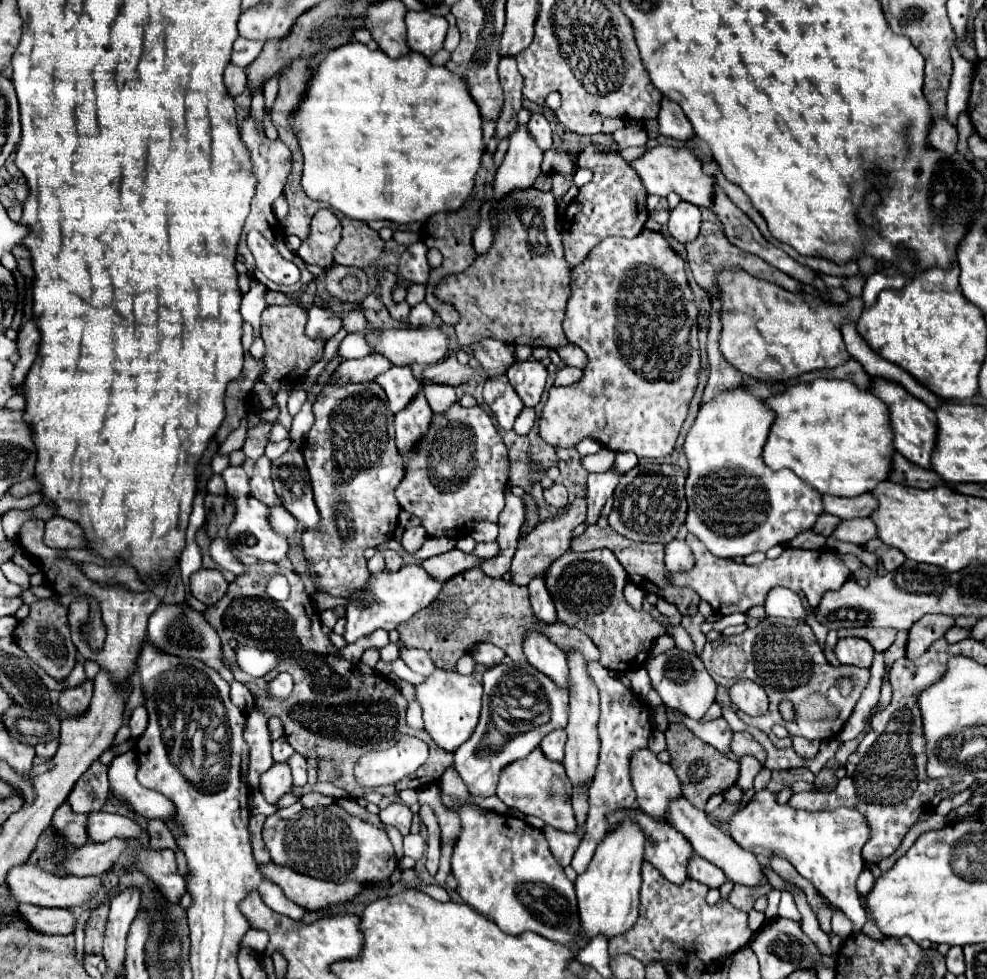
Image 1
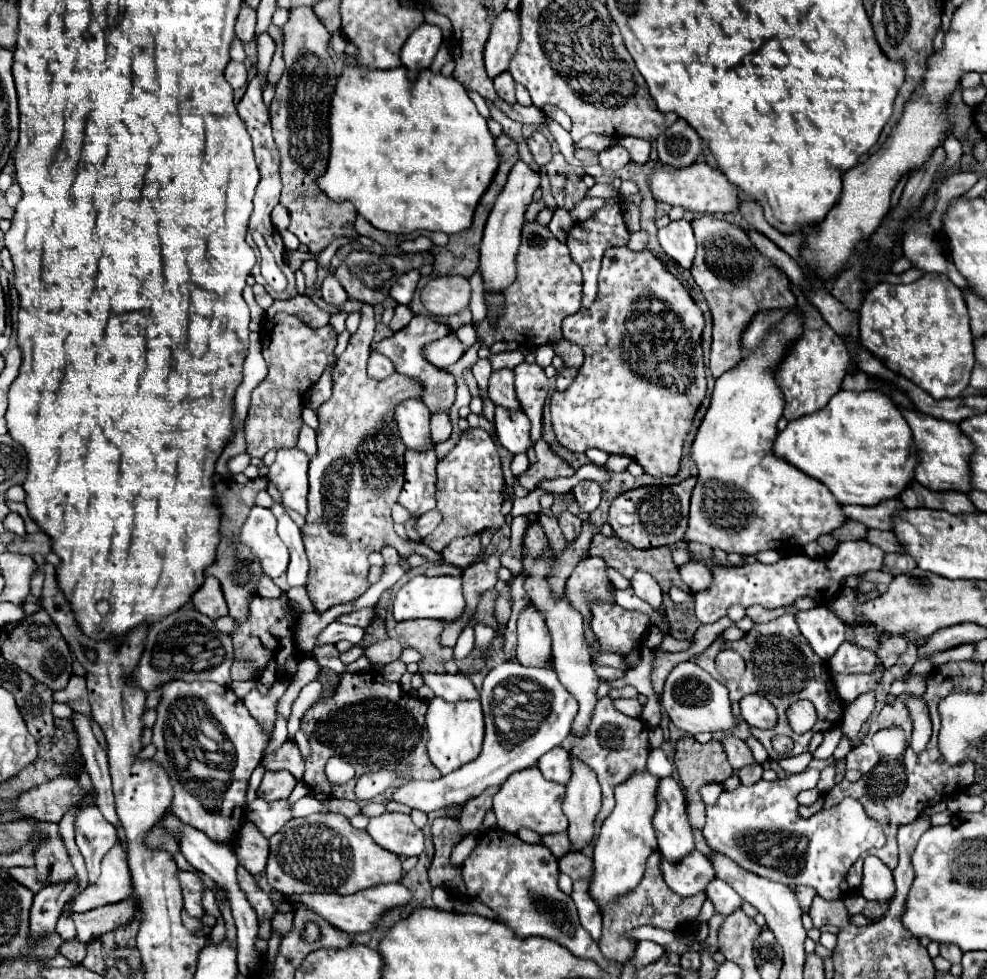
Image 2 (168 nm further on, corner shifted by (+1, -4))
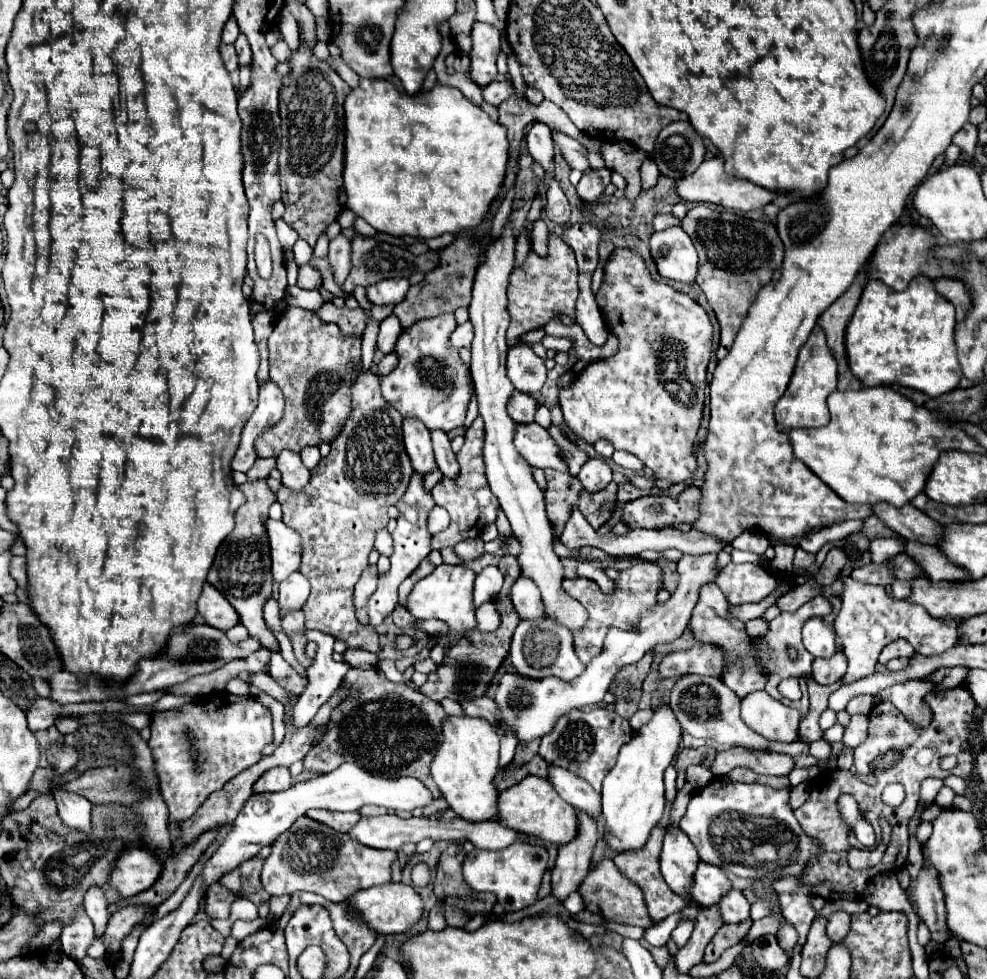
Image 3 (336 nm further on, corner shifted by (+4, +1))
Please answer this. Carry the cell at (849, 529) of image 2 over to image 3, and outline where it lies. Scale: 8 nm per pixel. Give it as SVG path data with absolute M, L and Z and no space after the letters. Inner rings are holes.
M870 516L864 520L864 526L862 526L862 534L868 538L868 540L874 540L874 538L890 538L890 536L896 536L892 530L888 530L876 516Z

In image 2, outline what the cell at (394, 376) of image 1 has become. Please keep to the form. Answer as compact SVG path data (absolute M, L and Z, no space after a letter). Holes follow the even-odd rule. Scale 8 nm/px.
M407 399L395 407L395 421L399 425L399 433L403 443L411 451L429 451L431 449L431 433L429 433L429 417L425 403L421 399Z

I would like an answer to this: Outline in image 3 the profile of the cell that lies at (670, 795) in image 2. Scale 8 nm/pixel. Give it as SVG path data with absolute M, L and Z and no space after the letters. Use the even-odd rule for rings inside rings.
M666 826L664 846L660 854L660 870L668 886L688 898L688 886L692 884L692 874L696 872L698 852L692 846L692 840L676 826Z

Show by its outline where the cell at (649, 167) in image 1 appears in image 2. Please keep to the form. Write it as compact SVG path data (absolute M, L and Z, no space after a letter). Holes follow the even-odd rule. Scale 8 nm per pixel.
M693 163L687 169L659 169L653 173L649 179L651 193L657 201L669 203L669 205L679 205L687 211L693 213L707 213L707 215L717 215L717 213L731 213L739 207L743 201L743 193L733 187L725 175L707 163Z

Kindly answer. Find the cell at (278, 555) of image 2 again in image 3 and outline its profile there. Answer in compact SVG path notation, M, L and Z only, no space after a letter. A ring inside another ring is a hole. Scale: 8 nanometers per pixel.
M264 520L264 528L270 542L270 558L272 558L272 578L274 582L282 582L290 572L300 566L300 540L298 534L288 528L282 520Z

